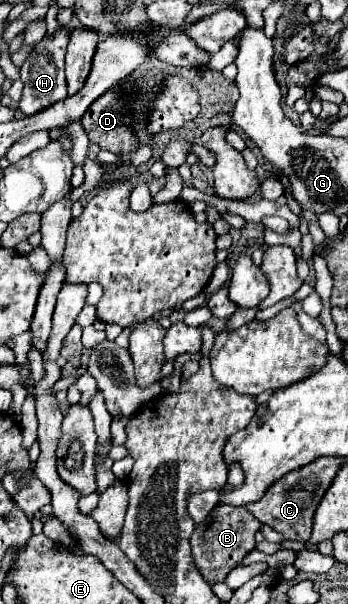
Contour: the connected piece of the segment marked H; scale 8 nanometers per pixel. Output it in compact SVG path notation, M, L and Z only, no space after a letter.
M60 26L60 30L56 32L56 36L52 40L40 40L34 48L34 54L30 54L30 58L24 62L20 74L22 74L22 82L24 82L24 96L18 104L18 108L32 116L38 114L46 108L50 108L56 102L66 98L66 77L64 72L64 56L66 56L66 46L68 46L68 30L66 26Z

